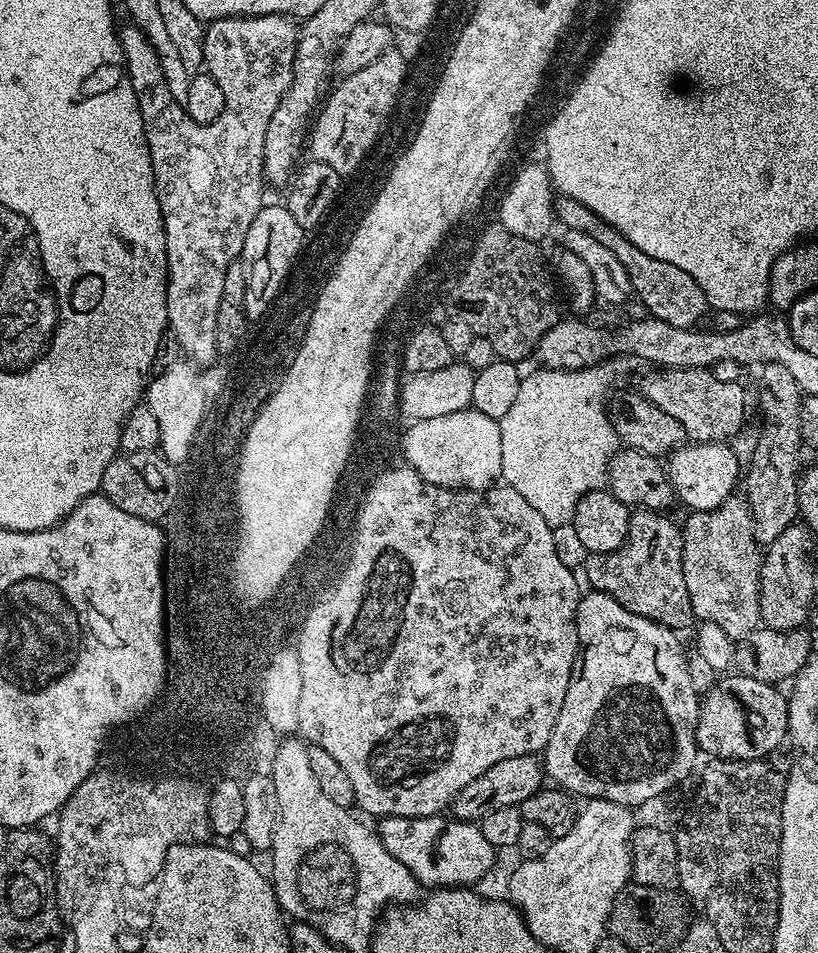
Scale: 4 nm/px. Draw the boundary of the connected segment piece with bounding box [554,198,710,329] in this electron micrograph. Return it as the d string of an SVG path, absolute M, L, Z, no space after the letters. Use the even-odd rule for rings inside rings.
M560 198L554 204L554 216L557 221L564 223L567 230L578 230L582 234L590 234L606 250L614 250L618 262L626 266L630 286L632 287L635 299L640 299L640 304L645 308L647 315L654 320L661 320L675 328L693 328L704 315L707 317L710 312L710 305L706 294L702 294L702 286L686 270L678 270L678 266L670 266L670 262L662 262L658 258L650 258L638 246L634 246L623 234L612 228L605 220L599 220L596 215L582 202L574 202L567 198Z

